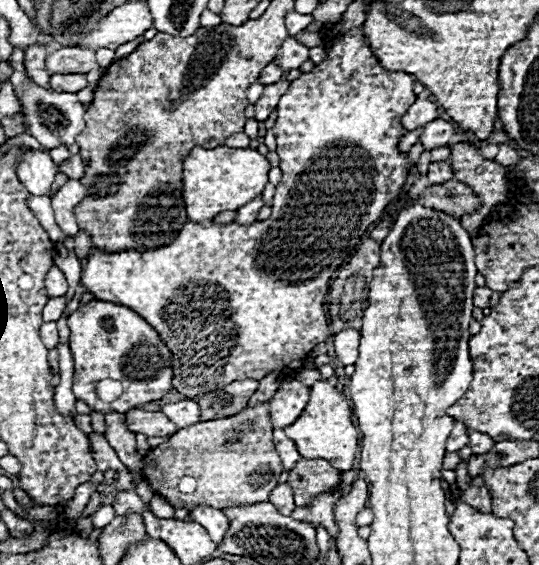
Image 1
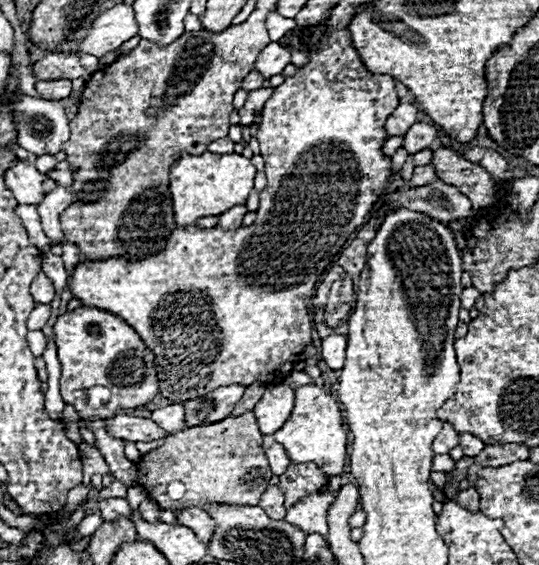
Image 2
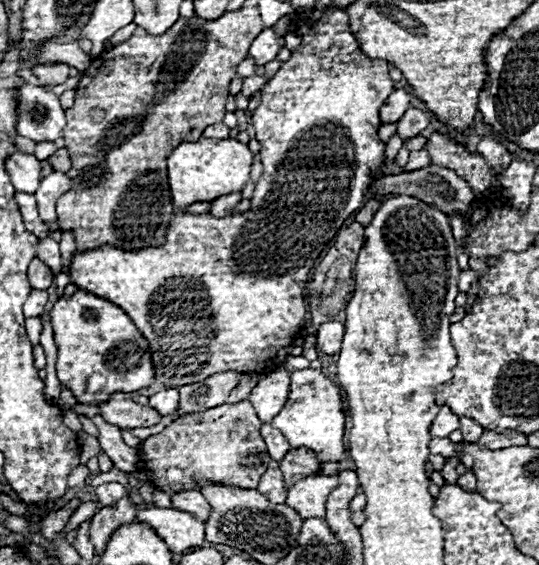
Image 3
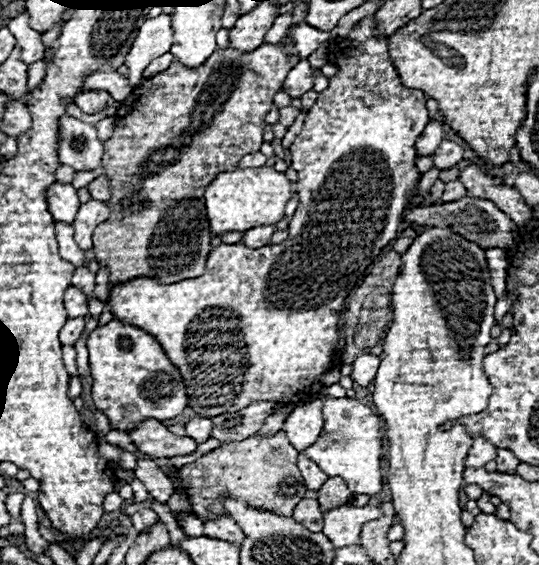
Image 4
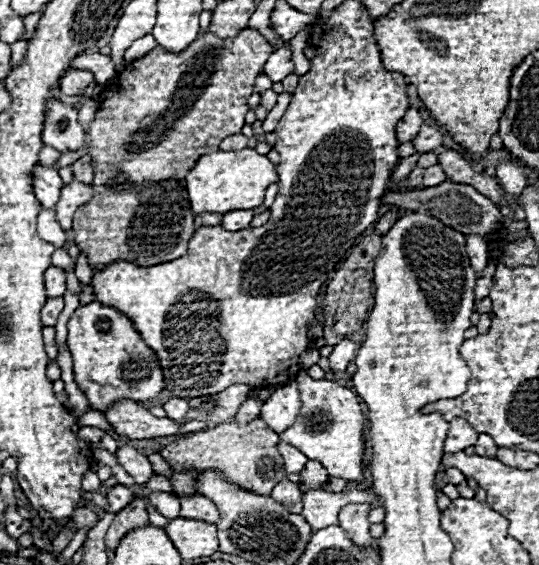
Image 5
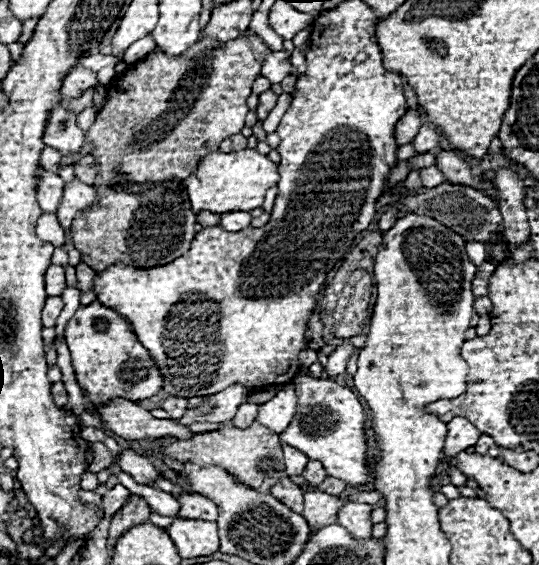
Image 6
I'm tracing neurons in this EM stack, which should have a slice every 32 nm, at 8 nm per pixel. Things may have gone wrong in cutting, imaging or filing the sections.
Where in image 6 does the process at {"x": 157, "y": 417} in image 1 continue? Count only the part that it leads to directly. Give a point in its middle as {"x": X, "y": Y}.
{"x": 132, "y": 423}

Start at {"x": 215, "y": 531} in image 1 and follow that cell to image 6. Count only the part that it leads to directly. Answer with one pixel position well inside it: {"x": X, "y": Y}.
{"x": 193, "y": 506}

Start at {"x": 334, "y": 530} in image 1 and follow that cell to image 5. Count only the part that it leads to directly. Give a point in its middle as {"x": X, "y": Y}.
{"x": 323, "y": 507}

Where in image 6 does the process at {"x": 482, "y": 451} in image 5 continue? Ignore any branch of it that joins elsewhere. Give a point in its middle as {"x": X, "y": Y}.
{"x": 486, "y": 447}

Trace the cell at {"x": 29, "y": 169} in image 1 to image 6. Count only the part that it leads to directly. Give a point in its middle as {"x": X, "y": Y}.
{"x": 51, "y": 192}

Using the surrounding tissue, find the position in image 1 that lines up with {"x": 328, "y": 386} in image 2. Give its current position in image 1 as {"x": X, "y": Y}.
{"x": 340, "y": 383}

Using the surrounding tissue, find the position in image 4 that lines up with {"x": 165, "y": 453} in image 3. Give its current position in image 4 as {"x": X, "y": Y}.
{"x": 200, "y": 482}

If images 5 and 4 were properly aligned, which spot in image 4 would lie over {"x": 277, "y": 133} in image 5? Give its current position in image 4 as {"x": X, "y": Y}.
{"x": 295, "y": 151}

